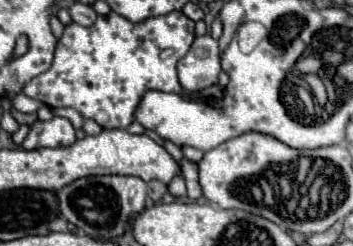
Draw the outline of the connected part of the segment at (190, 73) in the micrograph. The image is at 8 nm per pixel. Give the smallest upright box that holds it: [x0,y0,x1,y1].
[178,35,220,93]

